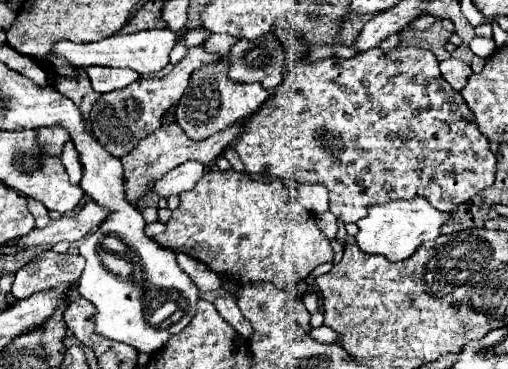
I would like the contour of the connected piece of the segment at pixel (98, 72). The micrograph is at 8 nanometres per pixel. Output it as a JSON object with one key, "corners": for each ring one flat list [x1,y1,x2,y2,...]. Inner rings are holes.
{"corners":[[91,66,87,68,87,76,95,92,113,92,129,86,139,78,137,72,127,68,105,68,105,66]]}

